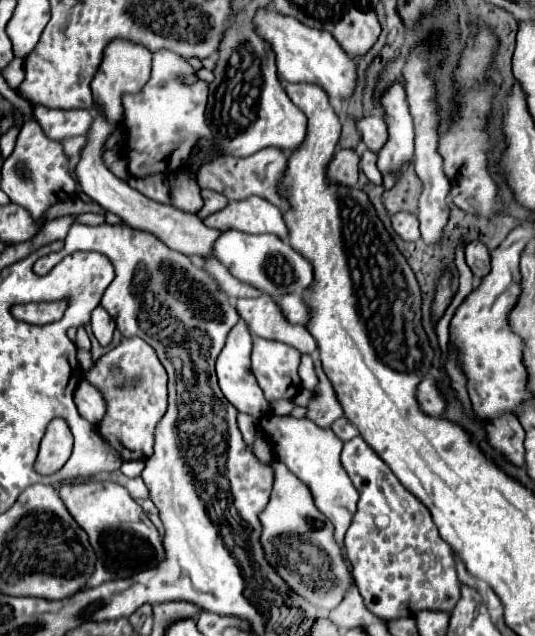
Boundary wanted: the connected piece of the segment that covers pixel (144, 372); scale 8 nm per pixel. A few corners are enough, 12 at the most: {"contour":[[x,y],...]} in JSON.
{"contour":[[140,337],[86,379],[108,403],[100,435],[148,459],[168,407],[166,369]]}

